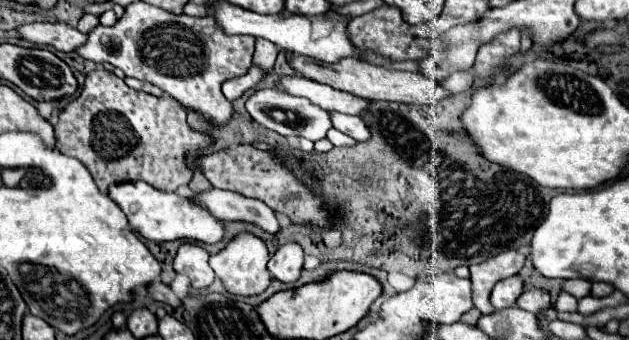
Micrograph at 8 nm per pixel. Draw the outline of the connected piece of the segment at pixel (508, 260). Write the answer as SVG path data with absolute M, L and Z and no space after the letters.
M504 251L484 263L470 267L470 281L472 281L472 299L474 307L478 307L482 313L492 313L494 307L490 305L488 297L492 287L506 279L516 275L524 267L526 255L520 251Z

